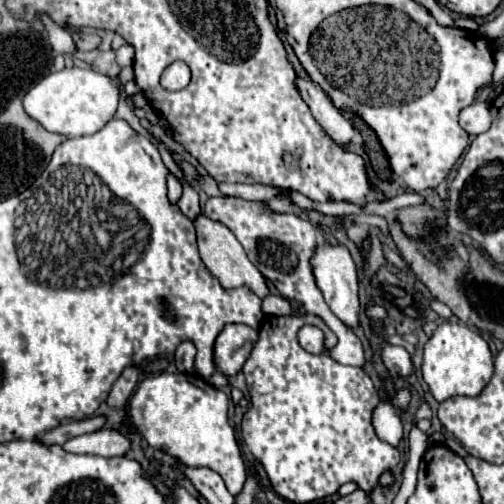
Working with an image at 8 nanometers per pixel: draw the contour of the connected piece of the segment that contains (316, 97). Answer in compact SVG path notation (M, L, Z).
M298 76L296 84L300 88L304 102L310 106L314 118L328 132L328 136L338 146L348 148L348 144L352 142L352 136L354 136L352 122L342 116L342 112L332 104L332 100L324 94L324 90L318 84L314 84L312 80L304 80L302 76Z

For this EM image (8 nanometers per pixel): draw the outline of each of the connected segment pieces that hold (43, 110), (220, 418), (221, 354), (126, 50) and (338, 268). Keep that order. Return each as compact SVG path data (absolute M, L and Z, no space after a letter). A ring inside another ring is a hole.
M64 68L42 78L24 96L24 110L50 132L58 132L68 138L94 134L114 118L120 100L120 88L130 80L134 80L132 68L122 68L118 76L106 76L90 68Z
M198 374L148 376L130 400L130 414L152 448L174 456L182 464L216 470L224 478L228 492L234 496L242 490L246 480L244 460L234 428L228 422L228 396L220 388L208 384Z
M228 324L214 344L214 364L224 376L234 376L242 370L248 354L256 344L258 332L244 324Z
M124 44L118 52L116 52L116 62L120 66L132 66L132 58L134 58L134 48L130 44Z
M320 244L314 258L312 258L312 266L314 266L314 276L316 276L316 284L324 294L326 304L330 306L330 310L348 326L348 328L358 328L358 316L360 316L360 300L358 300L358 276L356 276L356 264L350 256L350 252L340 246L340 244Z

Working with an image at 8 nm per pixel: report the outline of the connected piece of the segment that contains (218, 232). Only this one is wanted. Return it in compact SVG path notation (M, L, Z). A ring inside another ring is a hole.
M200 214L194 218L194 226L196 226L196 238L198 238L198 250L200 250L200 258L206 264L206 268L220 280L220 284L224 288L238 288L238 286L248 286L252 292L256 292L260 298L268 296L268 286L264 276L256 270L256 266L248 260L242 244L234 238L234 234L216 220L210 220L208 216Z

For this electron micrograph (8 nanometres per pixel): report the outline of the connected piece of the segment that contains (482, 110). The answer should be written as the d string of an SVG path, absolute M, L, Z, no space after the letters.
M474 102L460 112L460 126L470 134L478 136L490 128L490 108L486 102Z

